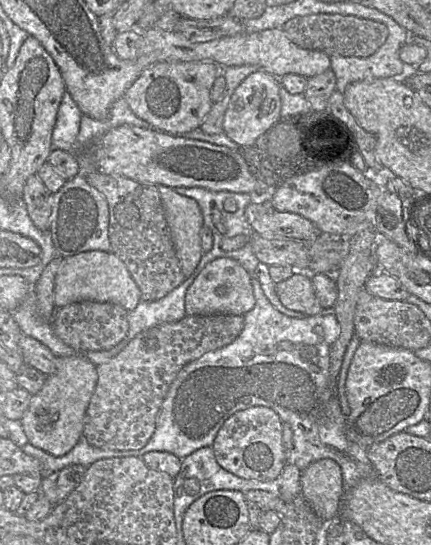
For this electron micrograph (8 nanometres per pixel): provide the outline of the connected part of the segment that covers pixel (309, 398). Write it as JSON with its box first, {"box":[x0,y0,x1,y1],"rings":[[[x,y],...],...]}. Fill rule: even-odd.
{"box":[21,277,375,492],"rings":[[[256,277],[252,278],[251,283],[255,305],[243,315],[244,327],[242,332],[230,344],[209,351],[180,369],[161,404],[156,418],[155,430],[143,448],[127,451],[105,450],[90,445],[86,438],[81,436],[72,450],[61,457],[55,457],[29,443],[21,447],[22,450],[41,462],[44,473],[53,473],[73,464],[88,467],[92,463],[106,458],[142,457],[150,451],[169,452],[180,459],[184,459],[202,447],[212,447],[220,428],[236,412],[254,406],[264,406],[271,408],[278,414],[283,423],[290,425],[293,431],[294,447],[288,455],[287,461],[295,464],[302,472],[315,461],[326,458],[334,460],[341,468],[344,492],[355,487],[363,479],[375,477],[375,469],[367,456],[367,449],[346,438],[347,416],[341,411],[337,397],[337,386],[332,386],[332,376],[330,375],[331,346],[325,346],[323,343],[313,345],[317,341],[331,344],[339,337],[340,325],[333,311],[324,311],[321,314],[304,318],[286,316],[270,303]],[[317,325],[323,327],[323,335],[318,335],[315,332]]]}

